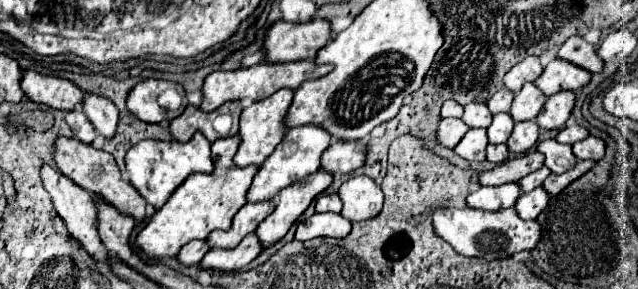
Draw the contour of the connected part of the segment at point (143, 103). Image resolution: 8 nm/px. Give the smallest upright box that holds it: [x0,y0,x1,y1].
[128,80,184,124]

